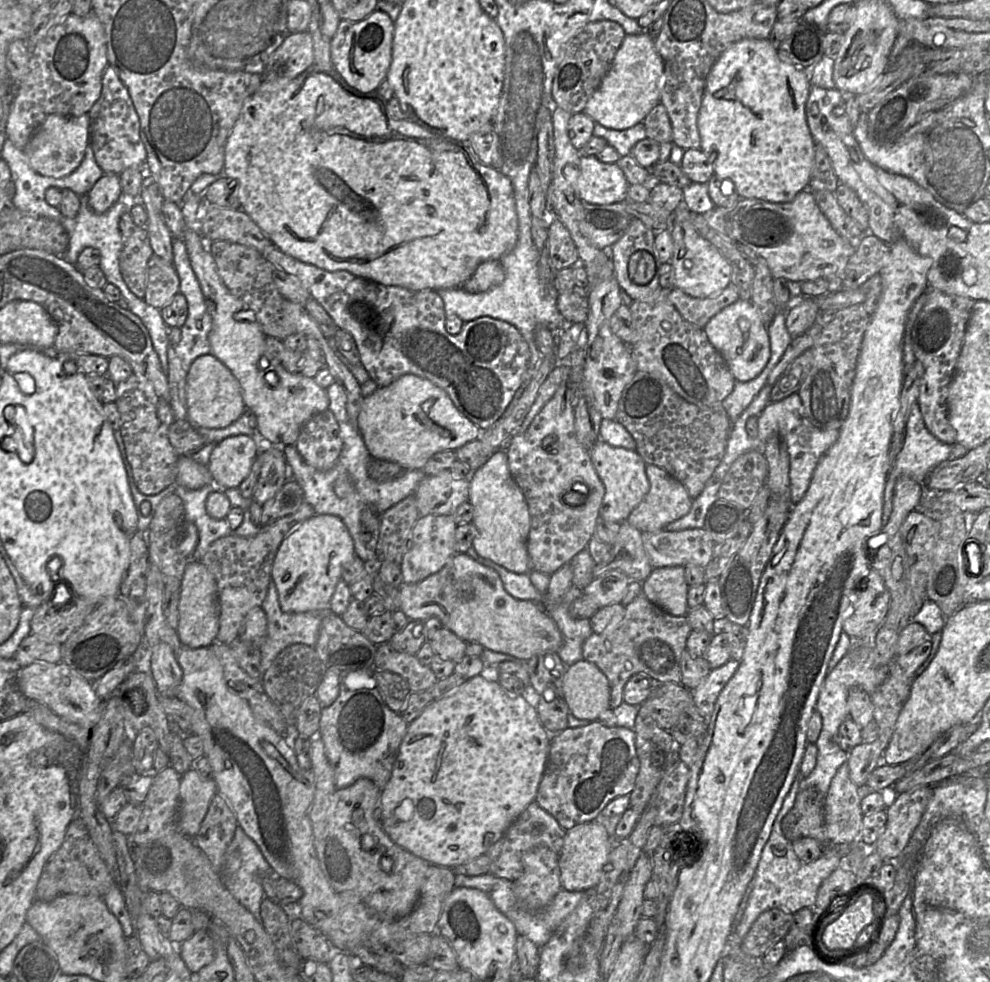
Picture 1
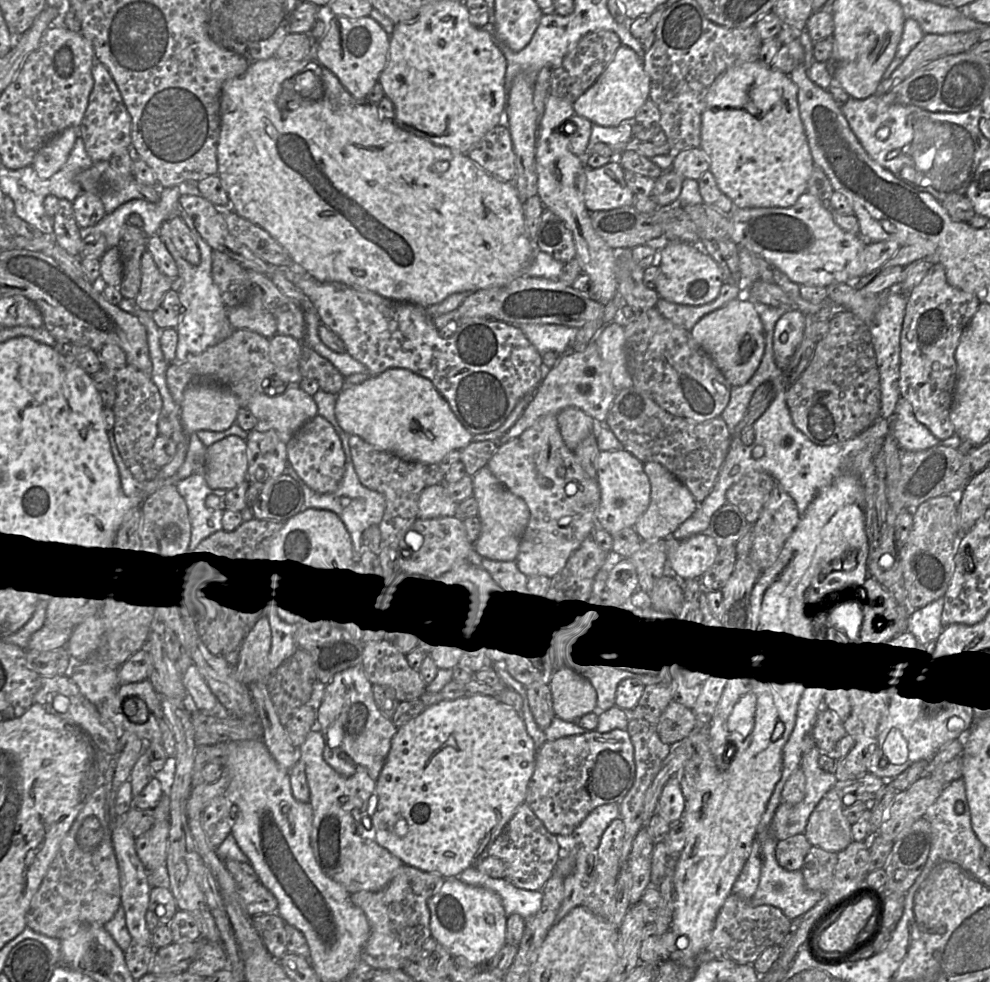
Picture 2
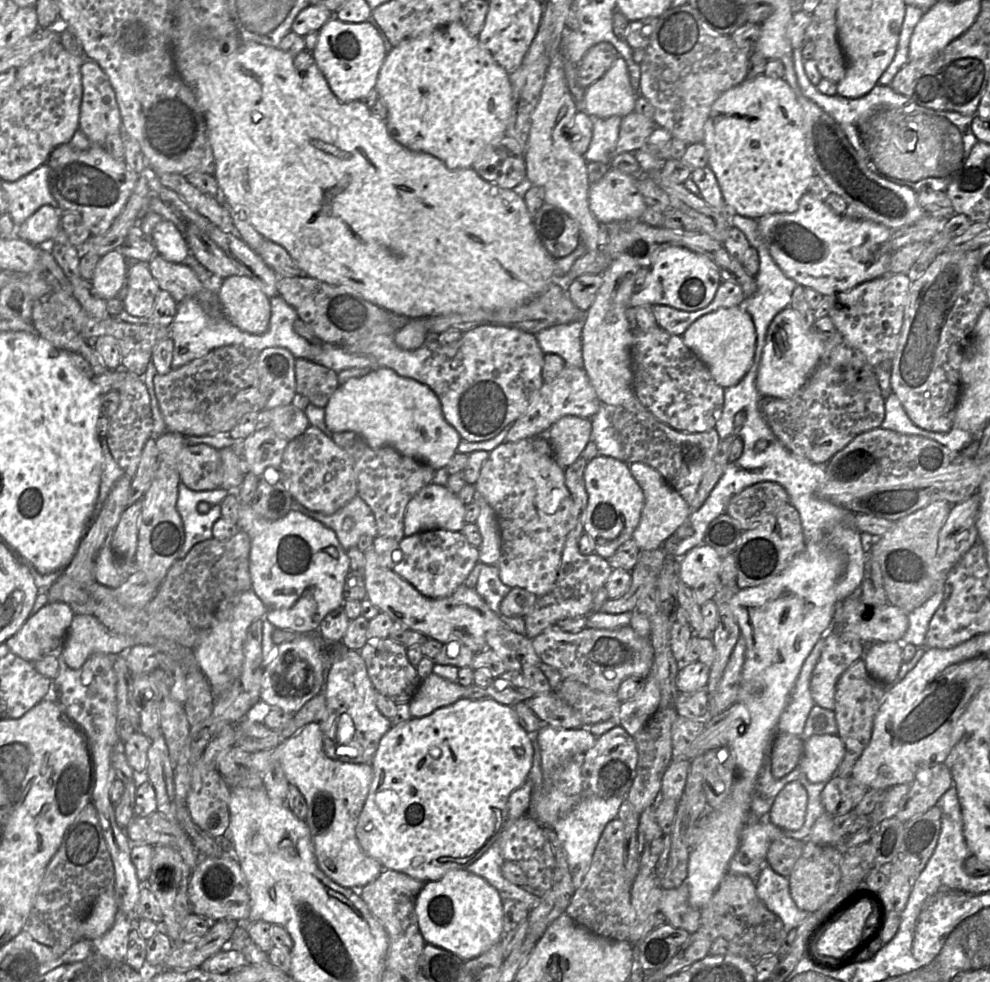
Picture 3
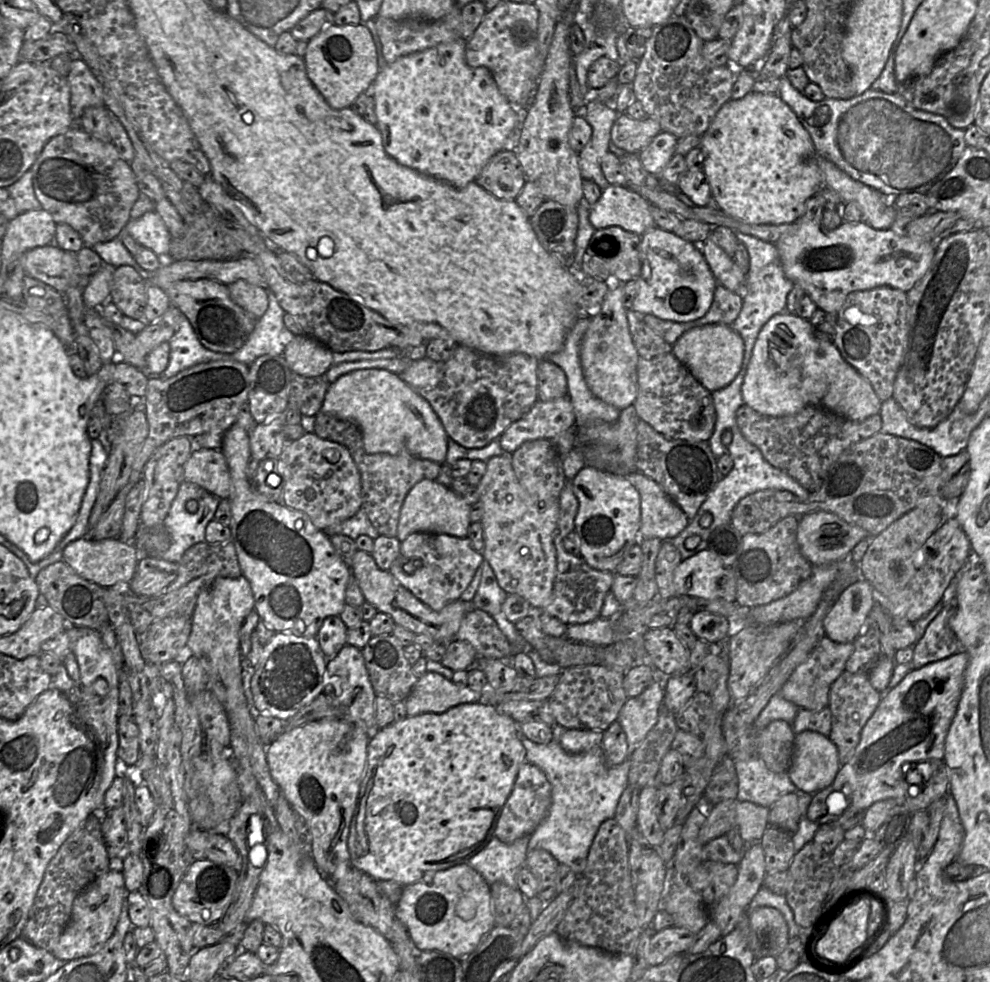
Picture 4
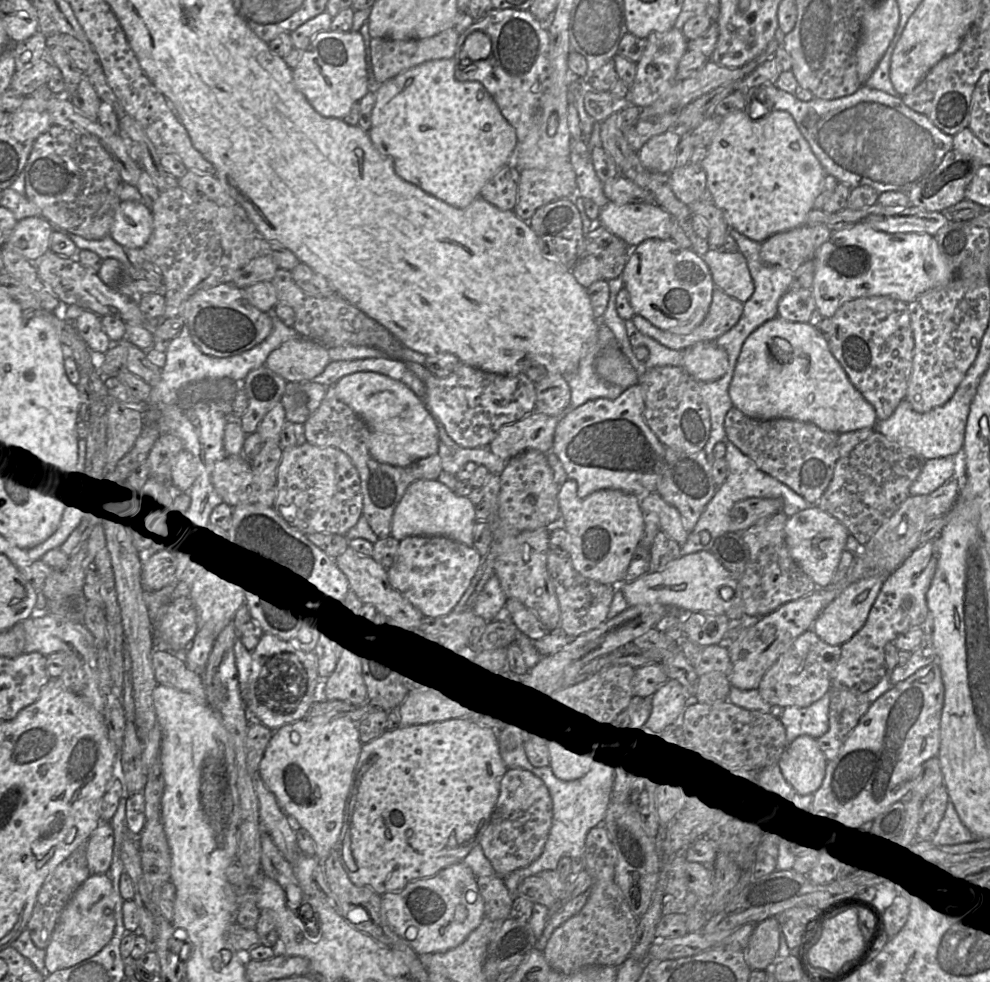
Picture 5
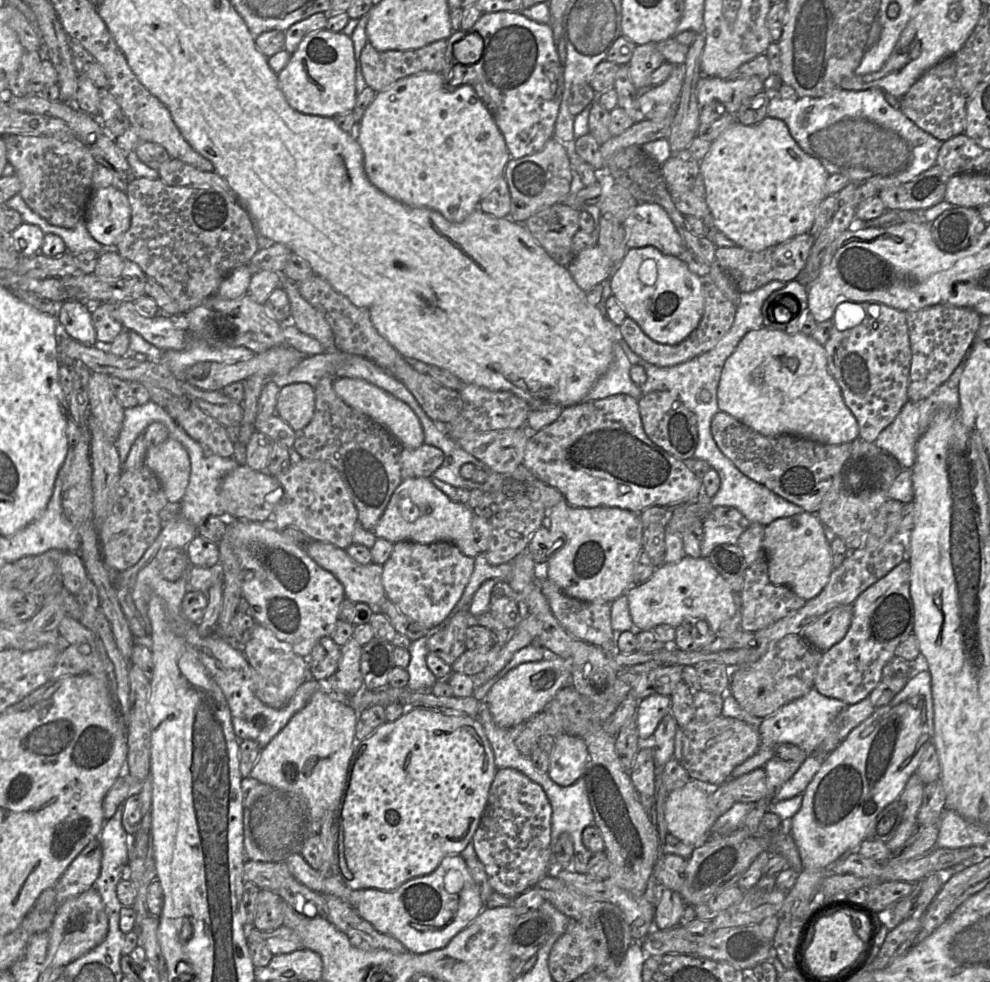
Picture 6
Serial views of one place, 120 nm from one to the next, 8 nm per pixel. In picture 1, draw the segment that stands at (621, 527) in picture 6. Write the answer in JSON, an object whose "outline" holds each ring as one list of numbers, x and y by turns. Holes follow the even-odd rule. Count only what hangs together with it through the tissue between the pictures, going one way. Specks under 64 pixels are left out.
{"outline":[[599,439,590,451,593,466,605,486,599,517,608,522,626,521,649,491,646,463,636,450,615,447]]}

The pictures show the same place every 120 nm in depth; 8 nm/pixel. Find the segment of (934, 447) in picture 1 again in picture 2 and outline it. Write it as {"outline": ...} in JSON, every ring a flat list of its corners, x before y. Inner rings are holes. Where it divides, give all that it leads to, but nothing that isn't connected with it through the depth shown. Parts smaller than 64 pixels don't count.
{"outline":[[902,396,897,401,895,411,889,420,890,434,896,439,900,449,920,451,934,446,956,449,962,439,955,433,940,440,915,418,911,404]]}

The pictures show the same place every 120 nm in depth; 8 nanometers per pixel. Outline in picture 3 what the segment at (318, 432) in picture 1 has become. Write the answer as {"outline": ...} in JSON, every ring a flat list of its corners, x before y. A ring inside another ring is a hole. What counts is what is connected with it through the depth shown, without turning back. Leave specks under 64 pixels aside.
{"outline":[[309,425,298,437,288,441,279,470,293,499,313,512,331,515,344,507,357,493,350,456,319,428]]}

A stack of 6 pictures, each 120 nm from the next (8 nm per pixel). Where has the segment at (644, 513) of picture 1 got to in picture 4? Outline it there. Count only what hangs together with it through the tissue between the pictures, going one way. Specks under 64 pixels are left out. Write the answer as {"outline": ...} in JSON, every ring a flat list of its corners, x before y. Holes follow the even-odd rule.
{"outline":[[638,470,625,477,640,495,639,540,646,538,669,540,687,526,689,519,685,512,657,482]]}

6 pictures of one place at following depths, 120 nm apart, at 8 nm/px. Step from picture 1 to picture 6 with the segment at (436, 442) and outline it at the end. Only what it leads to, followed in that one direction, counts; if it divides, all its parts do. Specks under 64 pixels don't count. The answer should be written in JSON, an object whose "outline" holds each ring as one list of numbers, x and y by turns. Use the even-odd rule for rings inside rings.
{"outline":[[348,377,334,379,333,389,347,405,384,426,404,447,415,449,424,444,423,428,415,412,390,393,365,380]]}

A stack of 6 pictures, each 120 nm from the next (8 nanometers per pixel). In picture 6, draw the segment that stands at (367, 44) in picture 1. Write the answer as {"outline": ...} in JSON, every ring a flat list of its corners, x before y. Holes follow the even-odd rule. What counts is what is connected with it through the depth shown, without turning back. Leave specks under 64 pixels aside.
{"outline":[[327,29,306,36,278,74,280,88,296,111,323,117,351,112,356,103,356,62,351,36]]}

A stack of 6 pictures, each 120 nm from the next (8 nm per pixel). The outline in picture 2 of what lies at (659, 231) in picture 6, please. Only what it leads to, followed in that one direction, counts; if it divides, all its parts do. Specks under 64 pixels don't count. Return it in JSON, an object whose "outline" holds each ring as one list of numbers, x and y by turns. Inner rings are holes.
{"outline":[[617,160,600,168,585,166,585,204,589,211,611,210,634,204,634,194,628,187,624,169]]}

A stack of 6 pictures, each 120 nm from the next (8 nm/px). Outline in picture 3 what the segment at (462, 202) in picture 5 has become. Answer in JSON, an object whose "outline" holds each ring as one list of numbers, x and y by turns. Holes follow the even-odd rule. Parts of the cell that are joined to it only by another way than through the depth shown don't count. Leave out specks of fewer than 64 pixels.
{"outline":[[458,21,393,47,375,89,387,105,385,122,396,142,440,159,449,169,462,169,470,168,491,142,507,136,512,111,509,75]]}

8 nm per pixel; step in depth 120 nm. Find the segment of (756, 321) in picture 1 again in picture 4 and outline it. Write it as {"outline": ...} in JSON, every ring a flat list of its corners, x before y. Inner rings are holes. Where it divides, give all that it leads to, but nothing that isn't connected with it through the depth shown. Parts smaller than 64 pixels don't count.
{"outline":[[706,324,686,331,673,345,672,353,710,392,729,385,741,370,744,341,732,328,723,324]]}

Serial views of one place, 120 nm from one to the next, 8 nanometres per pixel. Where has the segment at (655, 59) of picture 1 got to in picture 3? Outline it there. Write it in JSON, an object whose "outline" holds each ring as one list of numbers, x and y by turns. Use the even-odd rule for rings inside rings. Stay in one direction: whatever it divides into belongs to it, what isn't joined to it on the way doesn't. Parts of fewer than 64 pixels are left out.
{"outline":[[618,56,609,70,595,83,585,89,584,98,579,105,579,110,585,112,588,116,596,116,602,119,611,116,622,118,634,111,638,95,630,84,626,61]]}

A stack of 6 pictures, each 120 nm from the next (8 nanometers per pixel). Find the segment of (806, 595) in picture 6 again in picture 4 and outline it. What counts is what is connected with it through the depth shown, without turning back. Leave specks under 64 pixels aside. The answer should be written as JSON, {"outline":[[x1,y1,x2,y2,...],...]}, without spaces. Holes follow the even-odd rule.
{"outline":[[814,511,799,517,797,543,803,556,812,566,843,560,850,557,854,546,868,533,861,527,850,524,838,515,827,511]]}

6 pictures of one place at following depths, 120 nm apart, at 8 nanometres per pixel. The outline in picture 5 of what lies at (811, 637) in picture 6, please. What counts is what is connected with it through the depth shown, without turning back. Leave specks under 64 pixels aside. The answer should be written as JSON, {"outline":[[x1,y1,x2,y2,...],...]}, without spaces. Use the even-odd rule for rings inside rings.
{"outline":[[885,577,864,578,849,585,818,615,811,630,826,644,842,646,865,624,869,611,880,591]]}

